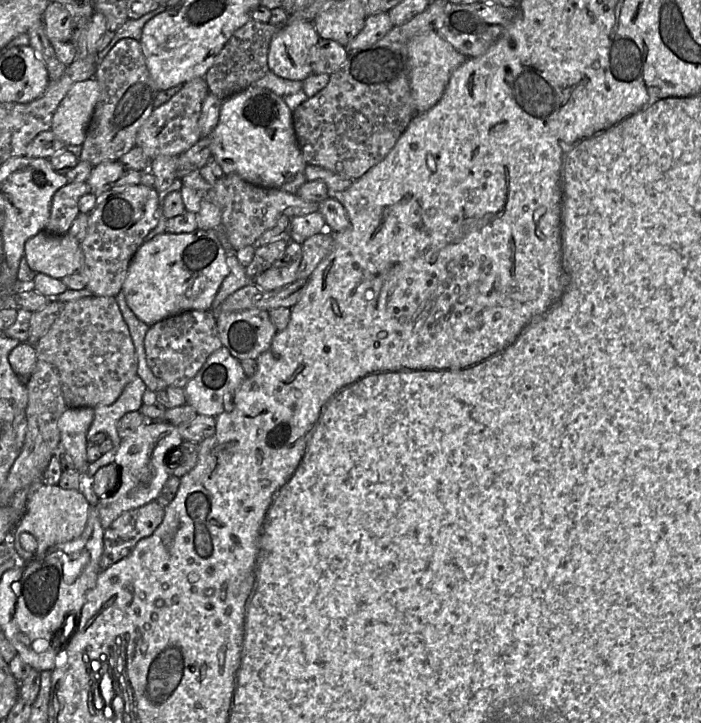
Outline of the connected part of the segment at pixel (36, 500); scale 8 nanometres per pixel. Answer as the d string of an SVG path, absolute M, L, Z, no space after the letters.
M42 484L30 497L27 508L11 534L18 560L30 560L48 548L78 538L86 526L91 504L79 490Z

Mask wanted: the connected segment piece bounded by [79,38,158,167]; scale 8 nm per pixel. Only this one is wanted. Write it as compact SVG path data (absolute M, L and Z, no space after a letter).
M123 38L113 46L98 63L94 78L99 85L99 97L79 157L79 160L89 162L93 167L103 162L118 161L135 146L137 132L153 111L153 100L158 92L146 66L141 44L132 38Z

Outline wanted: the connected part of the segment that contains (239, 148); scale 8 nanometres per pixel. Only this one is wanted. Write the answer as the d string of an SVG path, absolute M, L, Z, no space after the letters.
M249 86L223 100L219 121L208 136L211 155L224 174L237 174L257 186L280 188L308 165L296 137L291 109L283 97L265 88Z

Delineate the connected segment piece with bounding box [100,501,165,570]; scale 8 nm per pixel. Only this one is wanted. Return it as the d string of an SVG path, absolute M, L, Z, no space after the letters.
M157 501L128 510L105 529L101 570L125 558L137 542L153 534L164 518L165 508Z

